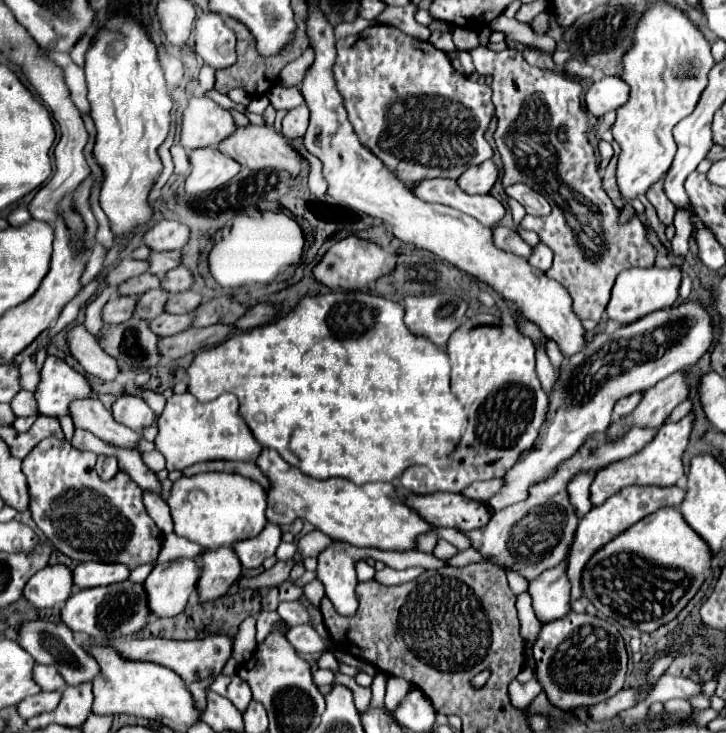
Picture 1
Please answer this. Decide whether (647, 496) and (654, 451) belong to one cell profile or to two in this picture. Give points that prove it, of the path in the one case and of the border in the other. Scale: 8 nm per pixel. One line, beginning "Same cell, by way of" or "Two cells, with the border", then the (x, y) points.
Two cells, with the border (593, 506), (602, 505), (612, 495), (621, 491), (624, 487), (632, 485), (684, 487)

